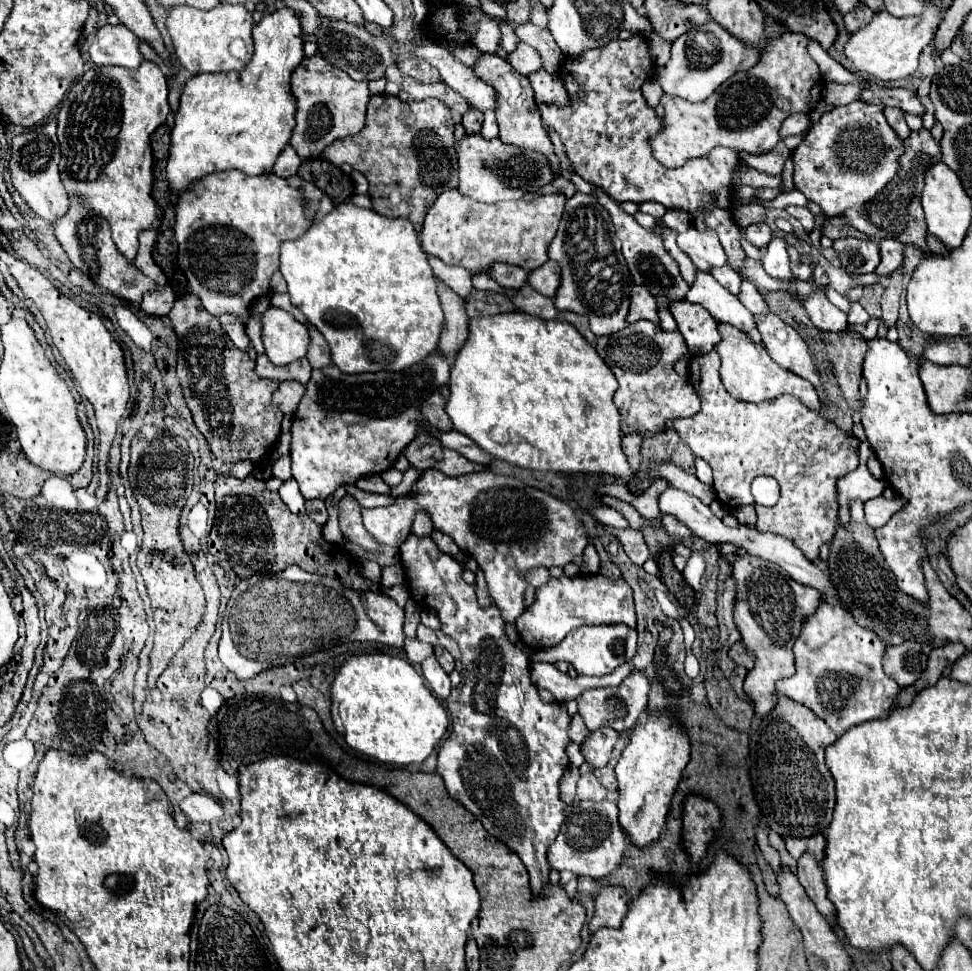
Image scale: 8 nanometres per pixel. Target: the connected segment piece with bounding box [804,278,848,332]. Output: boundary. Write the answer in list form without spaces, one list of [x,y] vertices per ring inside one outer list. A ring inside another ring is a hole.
[[[812,278],[808,282],[814,286],[814,294],[810,294],[810,298],[806,298],[804,308],[806,308],[812,324],[826,332],[842,332],[848,326],[846,314],[842,314],[842,310],[838,310],[834,304],[830,304],[826,294],[822,294],[822,290],[826,286],[816,284]]]

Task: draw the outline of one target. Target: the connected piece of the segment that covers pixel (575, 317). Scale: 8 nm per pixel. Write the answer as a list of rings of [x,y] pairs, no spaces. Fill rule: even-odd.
[[[564,312],[564,320],[568,320],[570,324],[574,324],[578,328],[578,332],[594,346],[596,344],[596,336],[590,332],[588,328],[588,318],[584,314],[574,314],[574,312]]]

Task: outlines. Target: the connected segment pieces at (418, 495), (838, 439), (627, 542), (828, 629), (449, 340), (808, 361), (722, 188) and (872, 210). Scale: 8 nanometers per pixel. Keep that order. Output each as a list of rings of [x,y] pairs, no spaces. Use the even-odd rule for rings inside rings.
[[[426,470],[418,478],[410,494],[396,498],[396,504],[388,508],[364,508],[362,520],[366,524],[366,530],[380,544],[390,544],[398,548],[408,538],[408,530],[418,510],[426,510],[432,516],[434,528],[444,534],[450,534],[454,542],[460,546],[460,550],[472,552],[472,558],[482,566],[486,574],[488,590],[506,624],[516,624],[516,618],[524,612],[522,602],[524,602],[524,590],[528,586],[528,582],[520,576],[524,570],[534,568],[534,566],[546,566],[546,568],[560,566],[562,568],[564,564],[572,562],[574,556],[582,554],[588,544],[586,530],[582,522],[576,520],[576,514],[568,506],[568,502],[548,492],[542,492],[538,488],[532,488],[512,476],[500,476],[494,472],[472,472],[472,474],[450,478],[438,470]]]
[[[706,352],[700,356],[692,356],[690,360],[690,384],[694,386],[702,410],[690,418],[674,420],[674,428],[680,434],[680,440],[690,446],[690,450],[706,460],[714,470],[714,490],[722,504],[726,506],[744,506],[754,504],[758,514],[758,530],[768,530],[774,534],[782,534],[790,538],[808,560],[818,558],[818,548],[832,540],[836,526],[838,526],[838,500],[836,500],[836,482],[838,478],[846,476],[848,472],[856,470],[858,466],[858,438],[846,436],[834,422],[826,420],[820,412],[806,408],[800,400],[792,398],[790,394],[778,396],[774,400],[764,400],[758,404],[740,402],[732,398],[720,380],[720,358],[718,352]],[[766,474],[778,480],[780,484],[780,500],[772,508],[764,508],[754,502],[750,494],[750,482],[758,476]]]
[[[606,526],[606,532],[612,534],[612,536],[616,536],[616,538],[620,540],[620,544],[624,546],[628,558],[630,558],[634,564],[642,566],[642,564],[650,558],[650,552],[648,552],[648,548],[646,548],[646,542],[644,542],[644,536],[642,536],[640,530],[632,530],[632,528],[618,530],[618,528]]]
[[[824,602],[816,610],[816,614],[806,620],[806,624],[802,626],[802,634],[794,644],[796,674],[792,678],[778,680],[776,690],[778,690],[778,694],[810,708],[838,736],[842,736],[848,728],[852,728],[856,724],[888,716],[896,698],[898,698],[898,694],[900,694],[898,684],[892,678],[888,678],[882,670],[884,648],[886,648],[886,644],[872,630],[858,626],[856,620],[850,616],[850,612],[846,612],[840,604],[830,606],[828,602]]]
[[[438,280],[438,296],[442,300],[442,310],[444,310],[444,326],[442,326],[442,336],[440,336],[440,352],[446,358],[454,358],[460,346],[468,338],[468,316],[466,316],[466,306],[464,300],[444,282]]]
[[[762,314],[754,318],[756,318],[756,328],[762,336],[762,344],[764,348],[768,348],[770,358],[782,368],[812,382],[814,388],[818,390],[822,404],[828,404],[820,384],[820,376],[814,372],[814,362],[808,354],[808,346],[800,338],[800,334],[774,314]]]
[[[634,34],[628,40],[620,40],[616,38],[614,42],[606,44],[604,48],[594,48],[594,50],[584,50],[578,58],[566,58],[560,70],[560,80],[566,88],[568,94],[568,104],[566,106],[556,106],[556,104],[540,104],[540,112],[542,112],[542,120],[548,128],[556,130],[560,140],[566,146],[568,158],[574,164],[576,174],[580,174],[584,180],[598,184],[608,196],[612,196],[612,200],[616,200],[618,204],[630,200],[630,202],[644,202],[644,200],[654,200],[664,204],[666,208],[678,208],[690,214],[692,224],[698,230],[716,230],[718,238],[728,254],[728,264],[738,270],[744,262],[742,258],[746,256],[740,242],[738,242],[738,226],[730,216],[728,206],[732,206],[730,202],[730,190],[732,190],[732,170],[738,164],[738,152],[736,150],[726,150],[724,146],[714,148],[710,154],[702,156],[702,158],[692,158],[686,162],[686,166],[680,166],[678,170],[670,170],[664,168],[660,162],[654,160],[650,146],[648,146],[648,138],[654,136],[656,132],[660,132],[662,128],[662,120],[656,116],[654,108],[648,106],[648,102],[642,96],[642,84],[652,76],[652,72],[656,70],[656,64],[650,56],[648,50],[648,40],[644,36]]]
[[[916,130],[910,132],[910,136],[904,140],[904,154],[898,158],[898,174],[882,188],[882,192],[866,202],[866,206],[856,206],[846,210],[846,214],[840,214],[850,226],[864,232],[870,238],[896,238],[902,244],[916,244],[924,252],[926,248],[926,220],[920,206],[920,192],[924,186],[924,174],[926,170],[940,160],[940,144],[932,138],[928,130]]]

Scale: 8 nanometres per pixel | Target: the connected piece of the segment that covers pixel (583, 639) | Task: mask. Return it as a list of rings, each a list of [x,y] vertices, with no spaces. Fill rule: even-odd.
[[[582,626],[572,630],[562,644],[554,646],[554,648],[546,648],[540,650],[532,656],[532,660],[544,660],[544,662],[556,662],[556,660],[566,660],[570,662],[578,674],[586,674],[586,676],[604,676],[610,674],[616,666],[630,662],[632,656],[636,654],[636,638],[638,632],[630,626]]]

